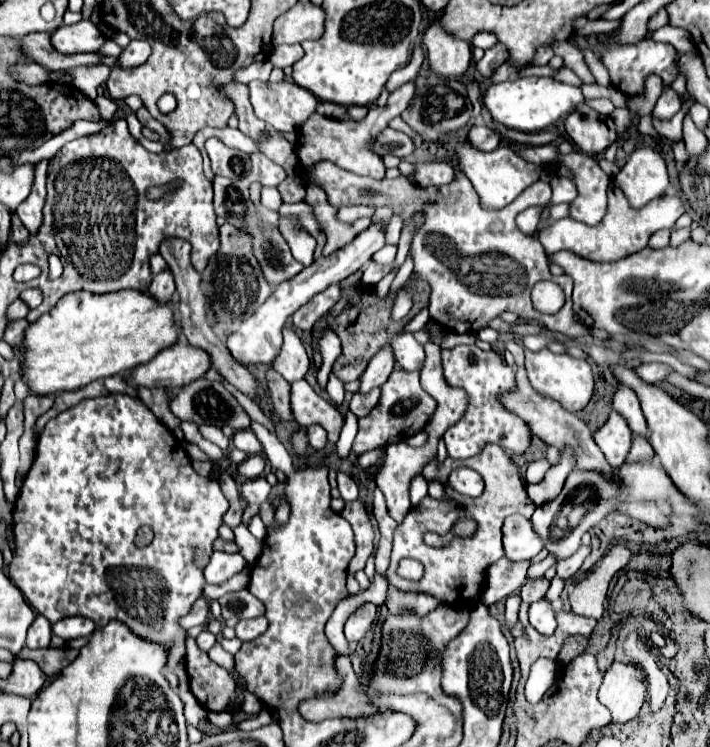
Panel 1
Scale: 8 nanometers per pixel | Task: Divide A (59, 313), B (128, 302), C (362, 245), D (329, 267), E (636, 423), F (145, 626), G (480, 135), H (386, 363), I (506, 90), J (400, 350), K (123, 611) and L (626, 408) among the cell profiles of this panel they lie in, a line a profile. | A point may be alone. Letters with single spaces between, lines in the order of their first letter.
A B
C D
E L
F K
G
H
I
J

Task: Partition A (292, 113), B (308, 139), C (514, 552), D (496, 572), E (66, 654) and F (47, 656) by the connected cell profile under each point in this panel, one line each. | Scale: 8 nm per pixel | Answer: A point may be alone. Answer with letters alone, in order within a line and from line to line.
A
B
C
D
E F

